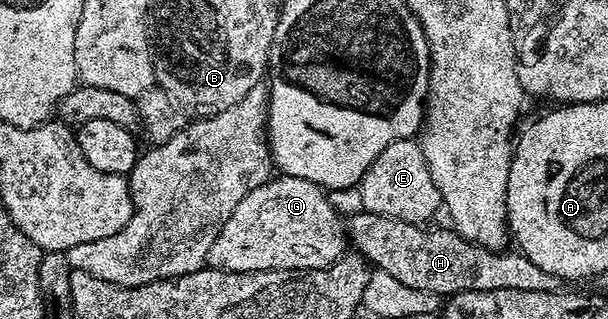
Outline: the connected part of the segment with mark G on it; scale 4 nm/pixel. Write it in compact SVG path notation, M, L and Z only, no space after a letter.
M283 175L246 194L221 222L218 235L205 248L205 264L228 273L252 273L254 270L326 269L336 263L342 253L336 235L336 213L328 203L325 190L309 180Z

